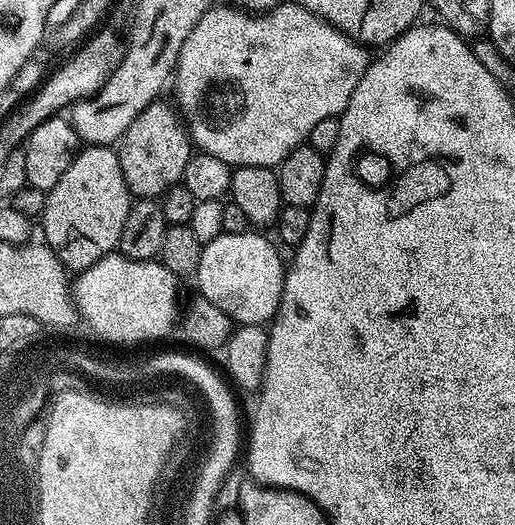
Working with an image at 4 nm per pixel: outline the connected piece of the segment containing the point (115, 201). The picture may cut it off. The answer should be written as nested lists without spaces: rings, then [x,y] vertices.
[[[87,146],[61,174],[61,182],[47,193],[41,217],[43,236],[48,248],[69,270],[85,270],[102,256],[112,255],[119,247],[122,228],[129,218],[133,197],[121,174],[118,151],[111,146]]]

